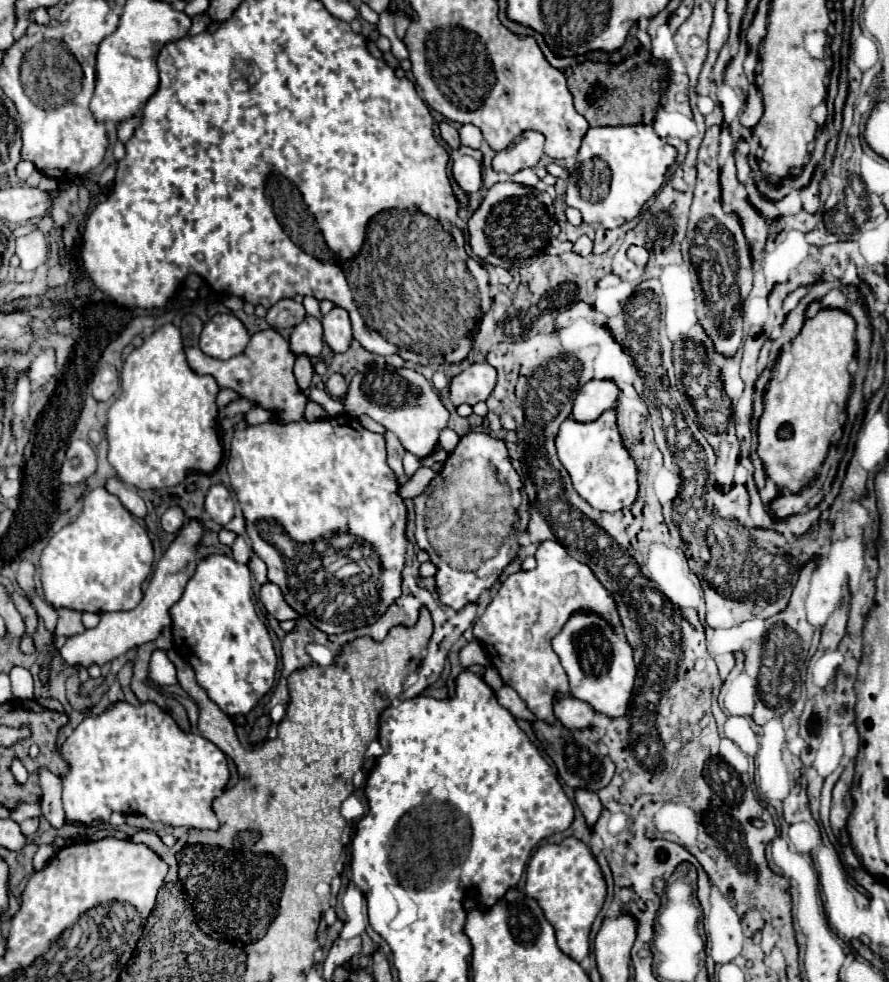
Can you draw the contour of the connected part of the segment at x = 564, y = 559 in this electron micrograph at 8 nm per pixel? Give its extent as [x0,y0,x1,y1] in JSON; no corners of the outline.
[473,542,621,724]

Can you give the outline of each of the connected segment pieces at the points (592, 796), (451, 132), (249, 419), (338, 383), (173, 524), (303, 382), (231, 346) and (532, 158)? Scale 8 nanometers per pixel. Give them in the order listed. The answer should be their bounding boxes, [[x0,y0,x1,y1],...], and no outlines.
[[577,790,603,832],[439,122,461,150],[245,408,271,426],[325,374,347,398],[161,506,185,534],[295,356,311,390],[199,314,251,358],[493,130,545,174]]

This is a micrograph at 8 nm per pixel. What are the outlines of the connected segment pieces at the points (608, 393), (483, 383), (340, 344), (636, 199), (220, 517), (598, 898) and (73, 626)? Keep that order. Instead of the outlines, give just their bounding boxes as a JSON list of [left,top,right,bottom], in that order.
[[571,380,619,422],[451,362,497,406],[323,308,353,352],[567,126,677,229],[205,484,235,526],[525,838,607,962],[53,608,83,636]]

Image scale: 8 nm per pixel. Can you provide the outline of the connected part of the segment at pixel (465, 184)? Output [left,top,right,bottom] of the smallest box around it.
[453,156,481,194]

